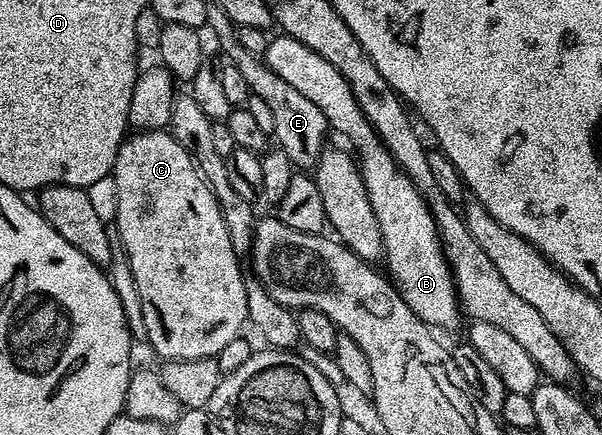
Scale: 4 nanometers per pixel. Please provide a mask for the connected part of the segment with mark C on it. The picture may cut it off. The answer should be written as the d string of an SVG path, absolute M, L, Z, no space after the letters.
M167 130L140 131L132 133L125 138L118 149L116 164L112 166L112 180L118 185L118 213L114 220L114 231L120 234L119 246L124 248L124 256L128 258L130 273L134 277L134 285L138 285L138 297L142 305L142 321L146 325L146 343L157 351L161 360L170 359L211 359L217 355L224 346L230 345L241 334L240 331L248 323L248 310L246 309L246 278L245 272L240 272L241 256L234 249L230 241L230 233L226 229L226 221L220 212L220 206L211 185L204 180L200 168L192 154L179 143Z

